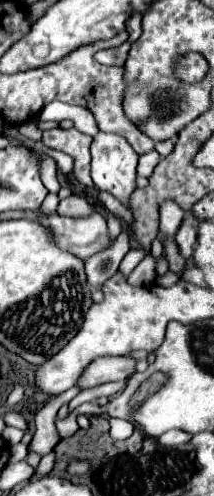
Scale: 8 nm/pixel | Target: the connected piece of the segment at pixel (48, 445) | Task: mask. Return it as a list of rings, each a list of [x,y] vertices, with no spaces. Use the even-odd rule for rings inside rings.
[[[75,385],[73,389],[65,391],[63,395],[53,397],[35,413],[35,417],[33,417],[35,435],[33,435],[33,443],[31,443],[31,449],[35,453],[47,455],[59,443],[59,435],[57,435],[57,430],[55,429],[57,411],[62,405],[68,404],[80,392],[79,386]]]

